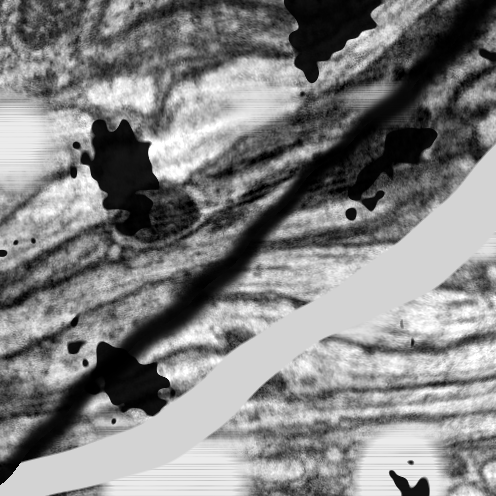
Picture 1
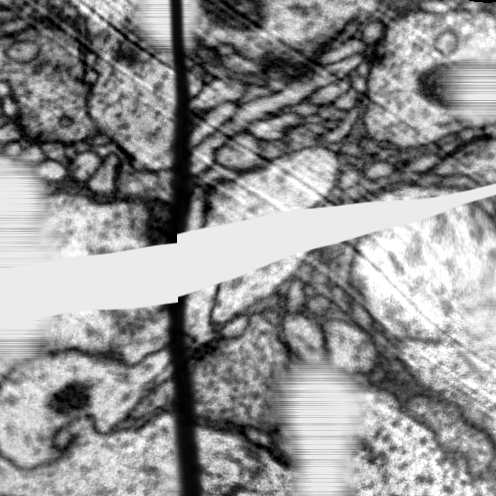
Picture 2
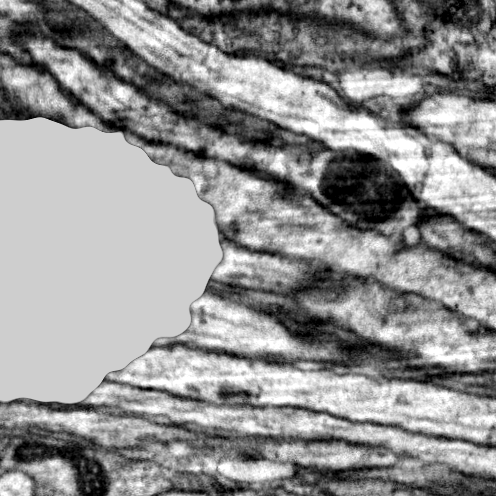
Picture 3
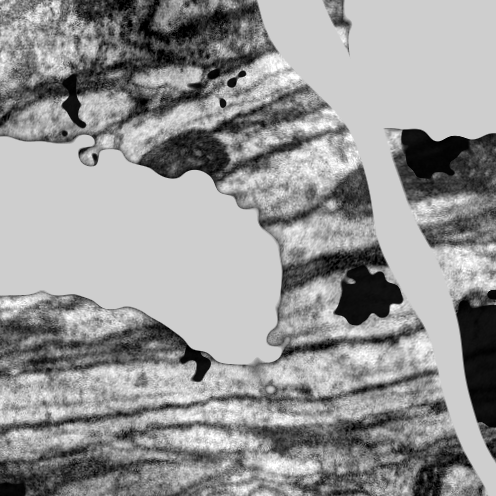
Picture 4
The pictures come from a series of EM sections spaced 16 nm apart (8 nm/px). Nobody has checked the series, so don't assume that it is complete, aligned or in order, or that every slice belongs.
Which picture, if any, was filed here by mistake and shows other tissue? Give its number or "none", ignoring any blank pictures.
2

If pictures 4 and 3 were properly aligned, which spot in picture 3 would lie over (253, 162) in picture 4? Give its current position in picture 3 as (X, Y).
(295, 192)

